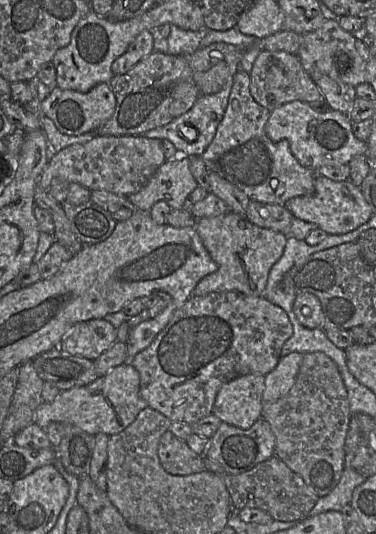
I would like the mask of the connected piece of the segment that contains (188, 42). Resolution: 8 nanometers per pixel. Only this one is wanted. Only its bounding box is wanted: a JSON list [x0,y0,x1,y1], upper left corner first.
[153,24,209,55]

